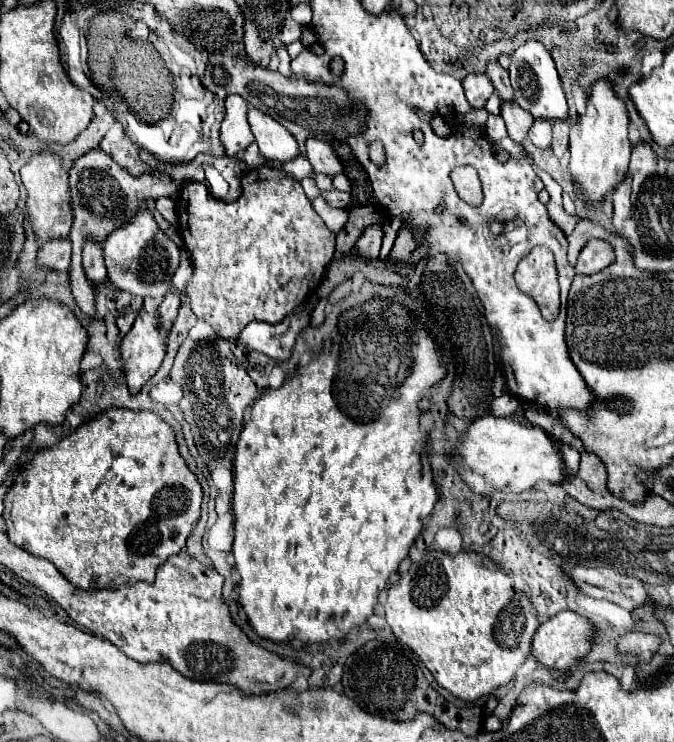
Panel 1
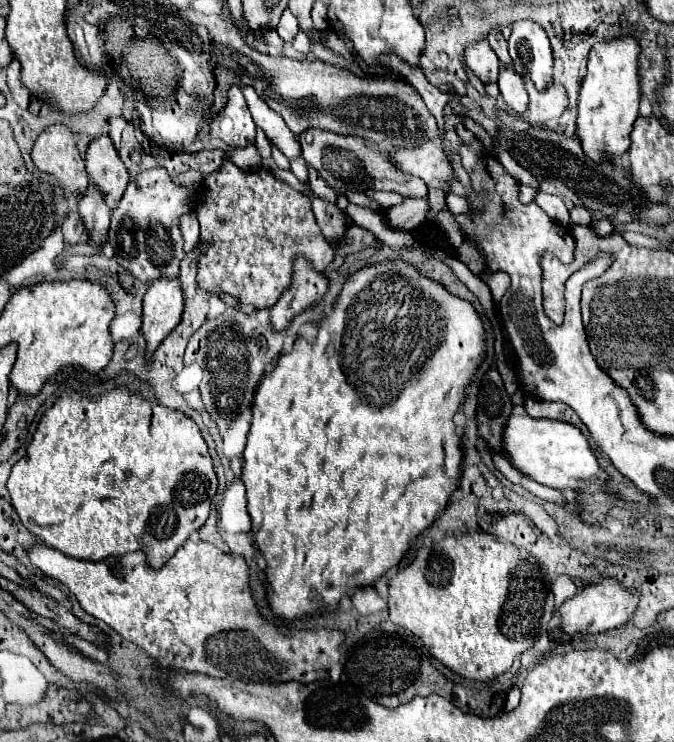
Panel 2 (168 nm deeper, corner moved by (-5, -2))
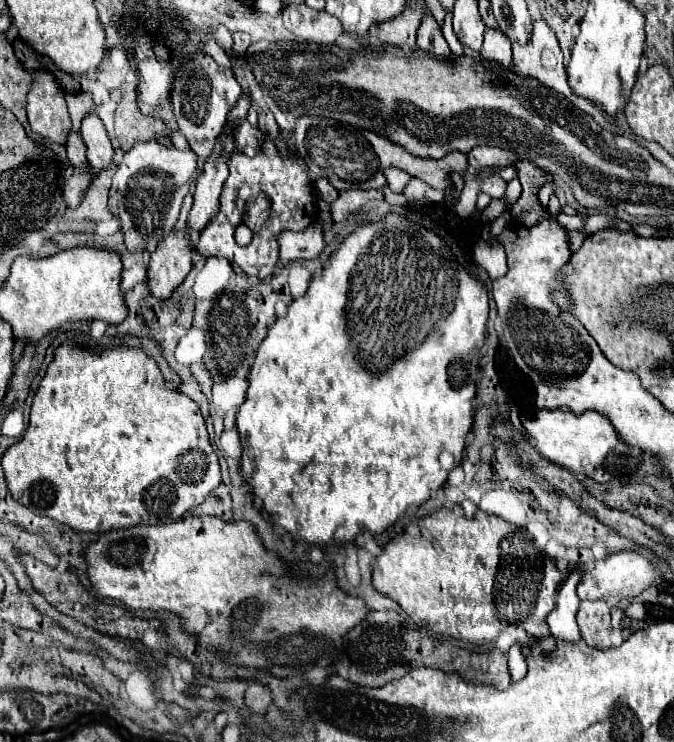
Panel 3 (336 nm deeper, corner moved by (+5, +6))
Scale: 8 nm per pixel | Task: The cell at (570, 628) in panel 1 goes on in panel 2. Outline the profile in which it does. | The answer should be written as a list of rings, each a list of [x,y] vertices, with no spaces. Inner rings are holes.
[[[615,577],[591,581],[587,587],[583,587],[579,593],[569,597],[559,607],[559,611],[561,611],[561,629],[569,637],[585,637],[585,633],[623,627],[631,619],[631,615],[635,613],[635,609],[639,605],[639,597],[641,597],[641,593],[637,589],[625,587]]]

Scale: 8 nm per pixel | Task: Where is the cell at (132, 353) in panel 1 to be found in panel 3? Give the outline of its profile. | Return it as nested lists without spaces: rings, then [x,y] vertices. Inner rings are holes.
[[[171,233],[161,241],[147,267],[147,287],[155,299],[167,301],[181,285],[191,271],[191,251],[189,237],[183,233]]]

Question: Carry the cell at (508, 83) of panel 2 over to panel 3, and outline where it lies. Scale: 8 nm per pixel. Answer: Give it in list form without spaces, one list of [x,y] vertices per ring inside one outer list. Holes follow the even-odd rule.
[[[485,29],[485,43],[481,57],[489,63],[495,63],[503,69],[511,71],[513,55],[511,55],[511,43],[499,29]]]

